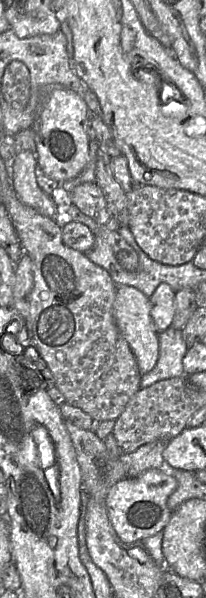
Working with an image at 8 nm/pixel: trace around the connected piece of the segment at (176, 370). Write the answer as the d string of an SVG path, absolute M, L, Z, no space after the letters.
M172 326L159 332L159 356L152 370L142 375L140 386L146 388L157 381L185 375L183 358L188 350L182 331Z

